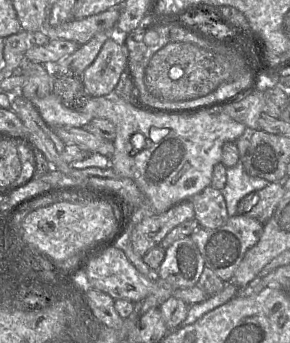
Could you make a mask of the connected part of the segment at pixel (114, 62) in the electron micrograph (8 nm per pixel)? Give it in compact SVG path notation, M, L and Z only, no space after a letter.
M114 35L107 39L95 60L81 75L87 96L100 97L111 94L122 73L128 69L128 49L123 36Z

